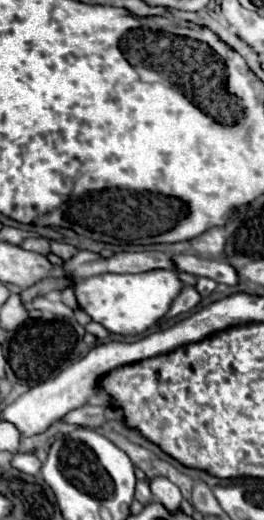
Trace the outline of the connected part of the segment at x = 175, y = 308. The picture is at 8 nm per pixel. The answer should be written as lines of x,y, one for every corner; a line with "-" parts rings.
183,287
181,293
179,293
179,297
173,301
171,309
167,311
167,315
161,321
169,321
171,317
177,317
181,313
191,311
193,307
199,305
199,301
201,301
201,295
195,291
195,287

